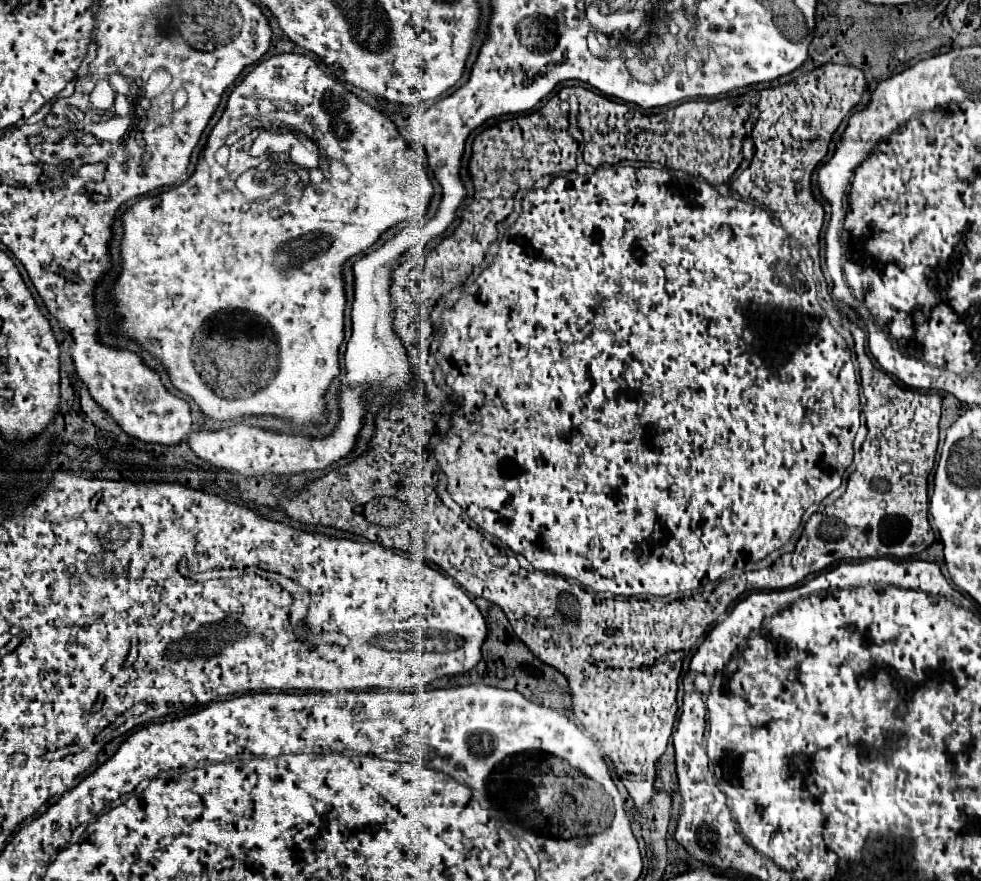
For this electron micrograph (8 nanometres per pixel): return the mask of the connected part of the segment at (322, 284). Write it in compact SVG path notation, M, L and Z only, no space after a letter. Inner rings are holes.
M275 54L269 60L259 62L243 78L243 82L239 86L235 86L235 90L229 94L227 108L225 108L223 116L219 118L219 122L213 126L213 130L207 138L207 144L199 156L193 176L179 188L171 188L159 196L149 196L145 200L139 200L123 214L123 242L121 242L123 270L121 270L119 282L113 290L117 310L123 316L123 334L135 338L143 348L147 348L151 354L155 354L165 364L173 386L179 388L181 392L185 392L187 396L191 396L199 404L199 408L215 420L233 420L233 418L253 414L253 416L289 418L293 422L293 428L301 428L307 422L323 422L323 406L325 406L323 396L325 396L331 380L339 374L339 346L345 338L345 332L343 332L345 290L343 290L343 280L341 280L341 264L347 258L351 258L353 254L359 254L359 252L371 248L377 242L377 238L387 228L395 226L397 222L409 220L409 218L421 220L427 212L431 196L433 196L433 186L431 186L427 170L423 166L423 160L419 158L419 154L413 148L409 148L405 144L405 140L397 132L395 124L387 116L383 116L375 108L371 108L365 102L361 102L359 98L355 98L337 80L333 80L329 74L325 74L313 58L303 56L303 54ZM275 110L297 112L305 118L311 118L317 126L321 126L321 132L325 138L325 148L331 154L331 158L337 158L339 162L343 162L349 168L349 172L351 172L349 182L339 184L339 192L337 192L337 196L333 196L333 200L325 200L325 204L297 204L297 208L285 208L285 202L261 204L261 200L259 202L245 200L245 196L241 196L241 192L237 192L237 186L233 184L233 180L225 172L225 168L221 168L221 164L217 164L215 152L221 146L225 146L225 140L231 132L237 132L239 128L243 128L243 124L247 124L263 114L275 112Z

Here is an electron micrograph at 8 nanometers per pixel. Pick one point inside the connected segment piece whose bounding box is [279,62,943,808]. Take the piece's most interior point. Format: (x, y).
(655, 447)

